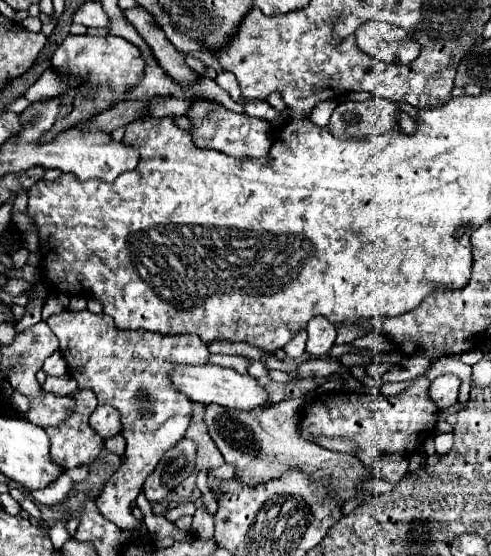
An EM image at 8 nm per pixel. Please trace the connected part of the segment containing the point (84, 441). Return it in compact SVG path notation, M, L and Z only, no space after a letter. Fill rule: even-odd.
M77 389L75 393L71 393L71 399L77 401L77 405L73 407L73 415L69 415L69 419L65 419L65 423L59 423L57 427L45 427L51 443L51 461L63 469L91 465L103 447L103 439L89 427L89 415L97 407L97 397L89 389Z

